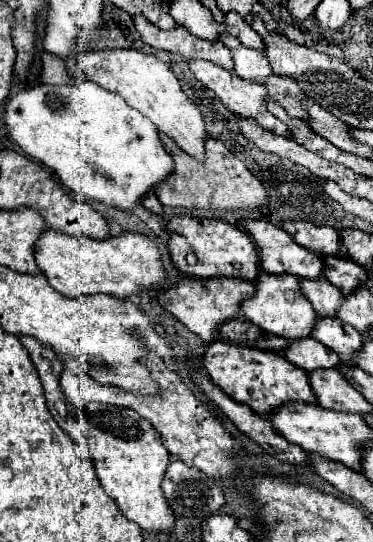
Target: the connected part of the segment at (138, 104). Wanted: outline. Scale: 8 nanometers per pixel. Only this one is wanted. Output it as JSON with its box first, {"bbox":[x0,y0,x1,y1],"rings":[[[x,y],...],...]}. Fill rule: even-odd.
{"bbox":[79,49,209,161],"rings":[[[99,49],[95,53],[85,51],[79,57],[79,63],[87,79],[95,81],[107,91],[121,95],[129,107],[151,119],[159,127],[159,131],[171,137],[185,153],[197,157],[199,161],[201,157],[205,157],[203,143],[205,137],[209,137],[205,131],[205,121],[195,103],[181,91],[181,85],[169,69],[167,61],[155,55],[145,55],[139,49]]]}

